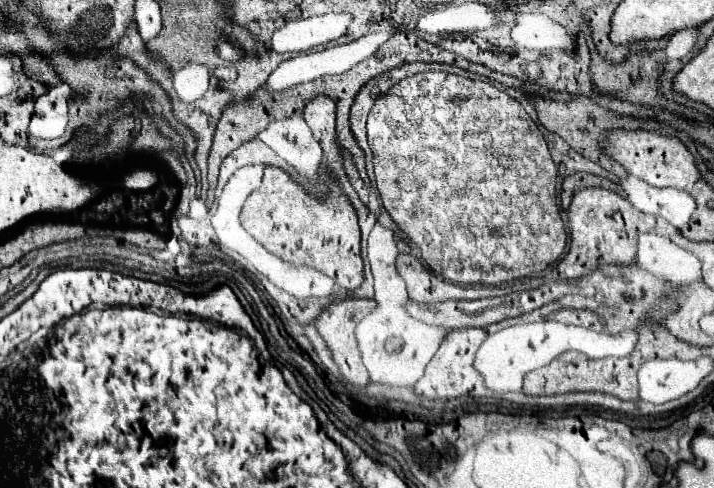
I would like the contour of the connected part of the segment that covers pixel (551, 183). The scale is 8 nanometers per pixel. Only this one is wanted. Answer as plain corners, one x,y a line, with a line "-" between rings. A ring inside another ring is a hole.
422,72
418,76
410,76
394,84
388,92
380,94
374,100
374,106
368,114
368,144
374,154
374,172
376,184
380,192
380,200
392,220
402,228
402,232
420,248
424,262
444,278
450,278
458,284
482,284
482,286
500,286
504,282
514,282
524,276
536,274
546,266
560,260
566,244
568,232
566,224
560,216
560,206
556,198
556,166
550,158
546,140
542,140
542,132
536,122
526,114
518,100
510,98
504,90
484,82
484,80
470,80
456,74
446,72

